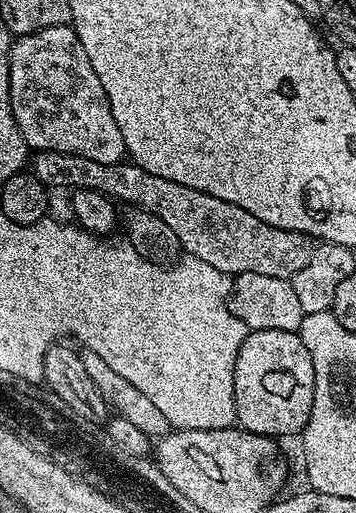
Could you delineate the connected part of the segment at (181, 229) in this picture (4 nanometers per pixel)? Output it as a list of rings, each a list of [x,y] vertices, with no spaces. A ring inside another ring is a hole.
[[[40,151],[33,156],[32,173],[48,189],[70,187],[71,192],[98,191],[111,200],[123,199],[130,207],[151,211],[176,233],[179,248],[185,254],[208,261],[208,265],[231,277],[240,273],[264,273],[268,277],[293,280],[294,275],[308,265],[316,246],[309,235],[276,229],[240,209],[240,205],[220,201],[220,197],[200,193],[200,189],[188,189],[188,185],[168,181],[168,177],[156,177],[132,161],[101,163],[88,161],[88,157]]]

